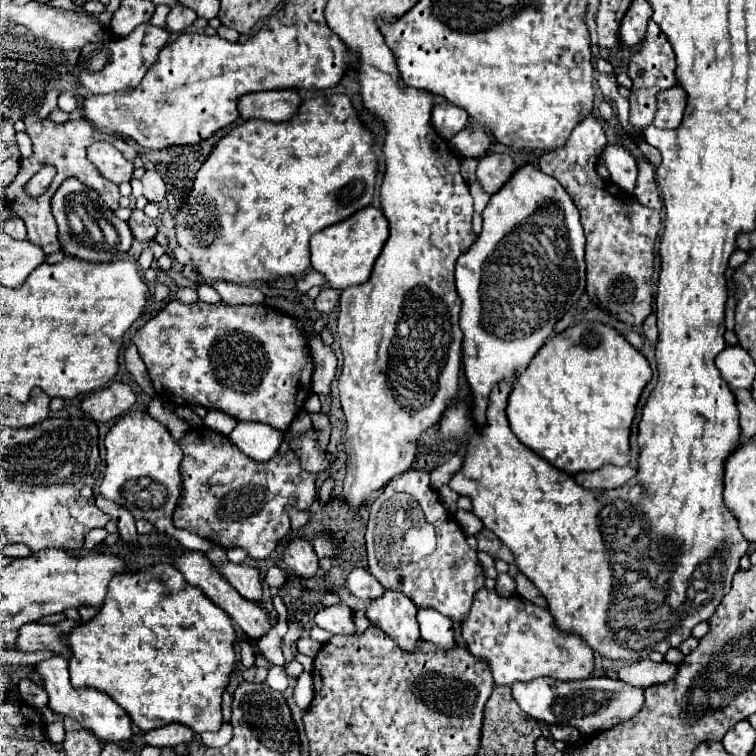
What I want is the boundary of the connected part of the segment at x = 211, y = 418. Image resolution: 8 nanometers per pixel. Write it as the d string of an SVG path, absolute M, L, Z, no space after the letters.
M208 411L208 415L204 417L204 423L206 423L210 429L228 435L228 433L236 427L238 421L236 421L234 417L230 417L230 415L224 415L222 411Z

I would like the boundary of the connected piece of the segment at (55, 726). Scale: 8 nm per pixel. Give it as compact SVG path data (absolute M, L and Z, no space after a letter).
M62 721L46 725L46 739L52 745L60 745L62 743L62 739L64 739L64 725L62 725Z

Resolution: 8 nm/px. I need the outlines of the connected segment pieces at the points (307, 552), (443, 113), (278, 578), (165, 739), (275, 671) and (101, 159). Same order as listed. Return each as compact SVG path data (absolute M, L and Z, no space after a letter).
M292 539L282 553L282 561L300 579L312 579L318 571L318 557L314 547L304 539Z
M440 103L434 105L432 109L432 127L446 141L458 131L462 131L466 127L466 121L468 121L468 113L452 103Z
M270 567L268 569L268 573L266 573L266 583L270 585L270 587L280 587L280 585L284 585L286 583L286 571L284 569L280 569L280 567Z
M168 723L164 729L158 727L154 731L144 733L144 741L148 745L154 747L174 747L174 745L182 745L188 743L194 737L194 731L190 731L190 727L182 727L180 723Z
M272 667L270 673L268 673L266 683L268 683L270 687L274 687L276 691L284 691L284 689L288 687L288 677L286 677L286 673L284 673L282 667Z
M98 141L88 147L88 159L98 167L98 171L112 183L124 183L132 179L134 165L132 161L124 159L110 143Z

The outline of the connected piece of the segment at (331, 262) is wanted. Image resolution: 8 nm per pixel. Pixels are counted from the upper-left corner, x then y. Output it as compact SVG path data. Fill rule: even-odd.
M368 205L366 209L356 211L348 219L318 231L310 239L312 269L316 269L320 275L324 275L326 285L334 287L334 289L346 289L346 287L364 283L370 277L372 265L374 265L376 257L380 255L386 239L388 239L388 221L386 221L384 213L380 209Z

